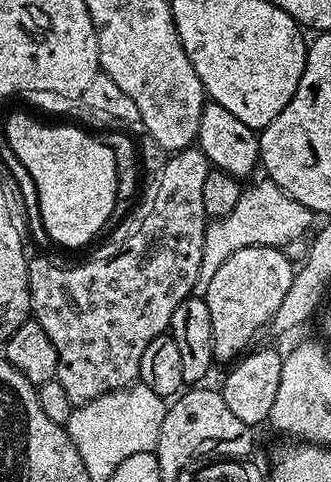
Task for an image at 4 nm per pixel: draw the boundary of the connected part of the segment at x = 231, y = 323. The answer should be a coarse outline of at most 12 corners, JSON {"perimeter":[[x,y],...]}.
{"perimeter":[[275,245],[234,251],[202,296],[213,362],[235,362],[290,291]]}

